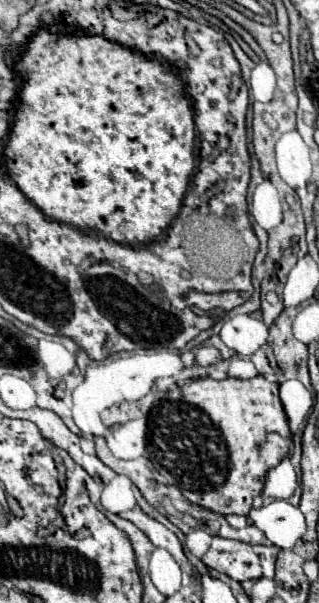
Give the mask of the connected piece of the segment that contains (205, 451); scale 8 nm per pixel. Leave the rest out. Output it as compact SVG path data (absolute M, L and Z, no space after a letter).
M266 376L248 380L198 378L186 386L174 386L152 406L146 426L148 458L162 480L178 488L188 502L218 514L248 516L252 500L262 494L266 472L288 456L290 442L290 426L278 396L278 384Z

